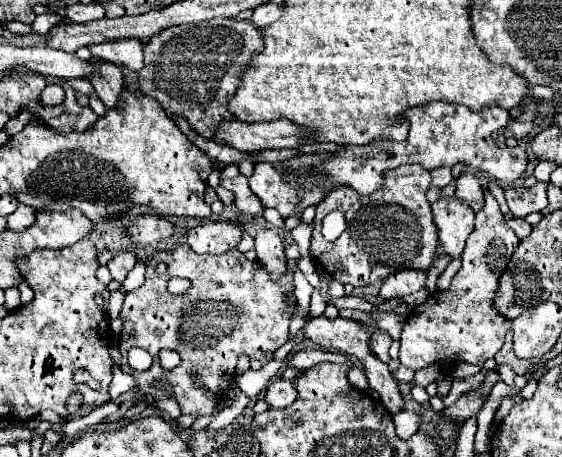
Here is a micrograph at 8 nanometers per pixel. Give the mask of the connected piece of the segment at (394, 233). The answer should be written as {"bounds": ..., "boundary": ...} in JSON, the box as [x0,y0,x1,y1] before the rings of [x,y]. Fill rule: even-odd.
{"bounds":[310,164,438,288],"boundary":[[[406,164],[398,170],[386,172],[384,186],[366,198],[348,186],[332,190],[316,206],[310,254],[330,276],[342,284],[352,284],[354,288],[376,284],[378,280],[406,268],[428,270],[438,246],[438,228],[432,222],[430,204],[426,200],[428,186],[430,172],[418,164]],[[332,210],[344,212],[346,230],[336,242],[326,242],[320,228],[322,218]]]}

